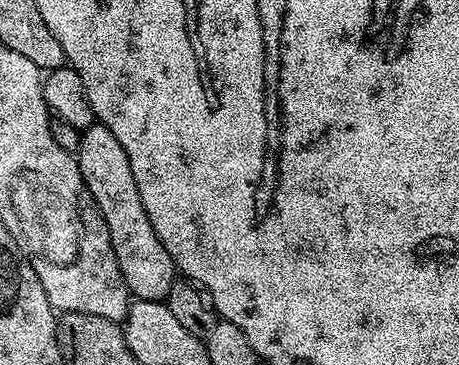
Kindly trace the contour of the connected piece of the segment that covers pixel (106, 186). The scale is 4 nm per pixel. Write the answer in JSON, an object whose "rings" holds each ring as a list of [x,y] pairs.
{"rings":[[[92,124],[81,133],[79,145],[79,167],[81,176],[109,228],[109,240],[113,244],[113,256],[117,256],[117,268],[121,268],[121,276],[127,285],[127,293],[132,299],[140,302],[163,302],[169,288],[177,280],[175,262],[165,252],[165,244],[157,240],[157,232],[153,232],[153,224],[149,224],[149,216],[145,216],[145,208],[141,204],[141,192],[137,192],[137,180],[133,180],[133,168],[129,168],[129,156],[125,156],[125,148],[117,141],[117,136],[109,132],[109,128]]]}

